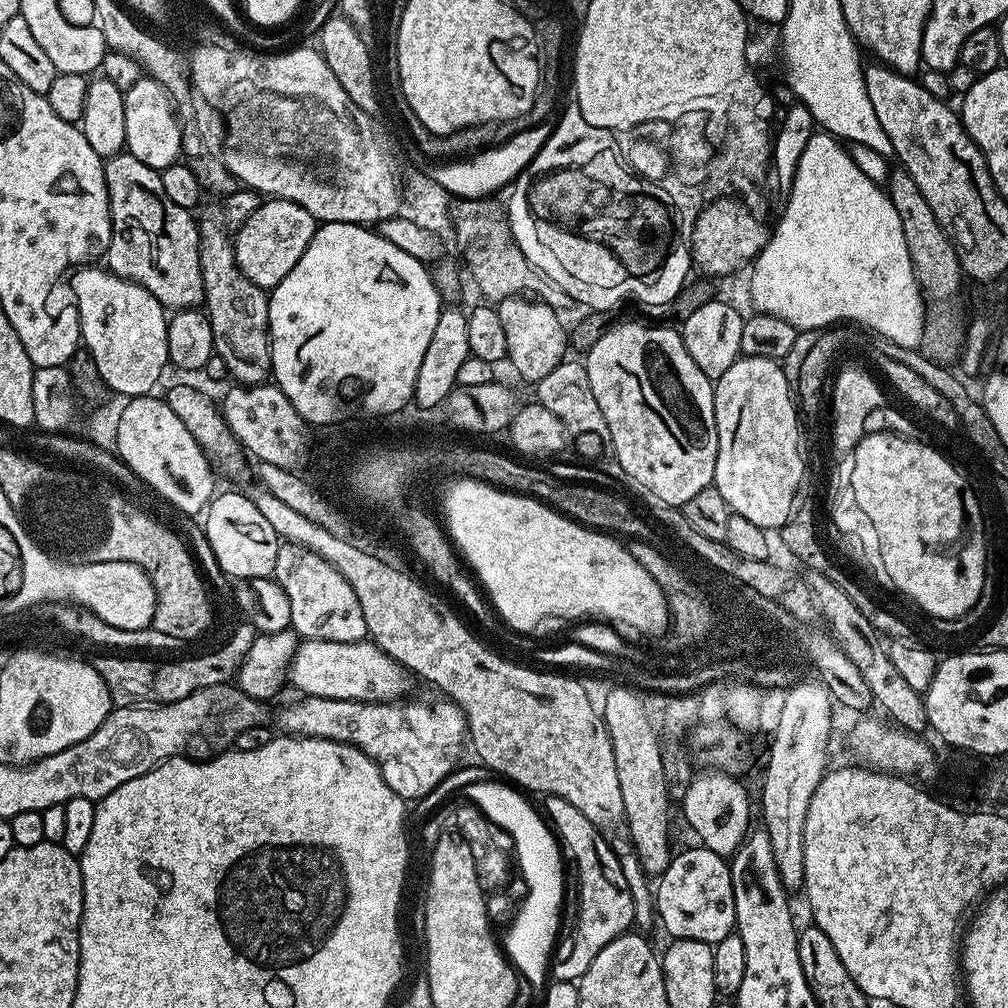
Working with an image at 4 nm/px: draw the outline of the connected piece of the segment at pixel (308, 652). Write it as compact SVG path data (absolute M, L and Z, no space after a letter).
M301 639L296 645L296 653L286 673L290 684L297 688L297 693L304 696L321 696L339 700L379 700L387 702L405 695L410 676L395 660L391 660L384 651L367 639L358 642L326 642L325 640Z

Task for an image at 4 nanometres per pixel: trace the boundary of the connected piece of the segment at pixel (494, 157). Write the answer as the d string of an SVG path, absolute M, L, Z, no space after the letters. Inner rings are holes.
M545 121L537 124L530 131L519 132L504 144L488 148L472 157L463 157L442 165L431 171L432 178L444 186L453 197L459 199L481 199L493 195L501 187L513 183L521 172L525 171L529 162L536 156L538 150L548 140L552 132L553 123Z

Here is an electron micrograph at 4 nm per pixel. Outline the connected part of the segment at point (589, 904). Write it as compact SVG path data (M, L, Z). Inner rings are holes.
M549 796L543 802L543 811L554 825L559 843L566 849L567 855L569 852L576 859L576 876L580 879L580 909L576 912L576 937L573 938L572 949L565 954L564 960L558 961L557 964L555 961L550 972L557 980L576 982L582 974L586 974L590 962L594 962L602 946L610 946L614 938L633 927L636 919L634 902L630 886L626 886L626 874L622 874L622 866L618 866L614 850L610 850L606 838L602 838L594 822L590 822L590 818L586 818L586 814L578 810L578 806L570 806L570 802L557 796Z

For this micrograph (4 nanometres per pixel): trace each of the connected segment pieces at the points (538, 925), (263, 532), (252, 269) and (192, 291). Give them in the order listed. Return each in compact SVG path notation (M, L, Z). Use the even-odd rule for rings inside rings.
M516 791L512 798L518 798L518 808L516 812L510 810L506 816L516 816L514 818L516 828L514 824L508 824L508 828L516 832L516 840L520 844L520 856L524 856L522 874L527 884L528 908L524 908L524 916L520 916L516 932L512 932L512 953L507 959L523 979L525 976L537 990L540 990L545 987L550 976L548 955L552 952L552 943L555 942L556 931L560 928L560 903L564 900L564 868L560 865L562 848L553 829L549 827L541 813L539 811L536 813L519 791ZM518 834L522 834L522 838L518 838Z
M243 491L222 492L213 495L203 517L204 536L208 539L208 548L217 566L239 582L271 577L276 570L276 559L282 543L280 537L274 534L270 522L262 518L258 506L254 506Z
M268 198L263 204L245 220L245 224L234 233L234 243L236 245L236 261L259 288L271 290L294 270L298 258L310 246L310 238L314 238L318 227L318 222L302 206L298 206L289 200L277 200Z
M127 150L104 160L104 181L108 191L108 213L112 219L112 237L106 253L108 271L150 290L150 294L158 298L165 310L183 310L203 305L204 283L200 265L200 225L197 217L189 209L174 206L174 202L166 198L160 172L138 162L138 158L131 156Z

